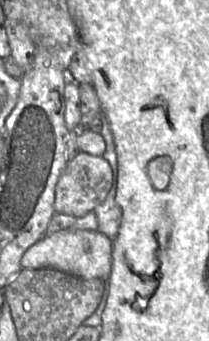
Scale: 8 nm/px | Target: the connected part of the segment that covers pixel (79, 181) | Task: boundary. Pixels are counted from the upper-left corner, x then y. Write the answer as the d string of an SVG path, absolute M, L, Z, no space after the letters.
M80 151L58 179L55 189L55 213L68 214L76 218L94 211L107 197L112 186L112 169L103 156L94 156Z

